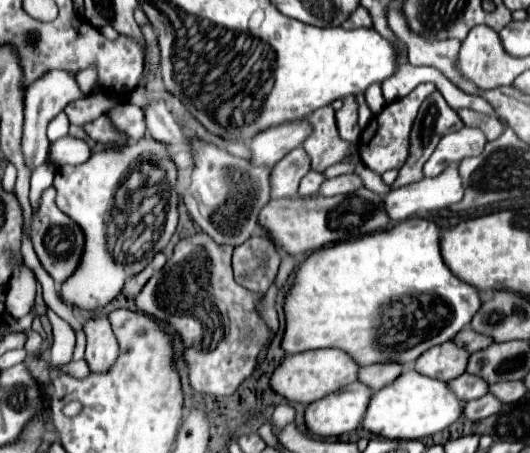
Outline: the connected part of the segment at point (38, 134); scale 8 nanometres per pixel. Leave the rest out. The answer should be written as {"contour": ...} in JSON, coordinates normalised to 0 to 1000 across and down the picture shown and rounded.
{"contour":[[[94,157],[87,161],[79,174],[72,174],[64,188],[57,188],[57,196],[47,203],[45,212],[45,283],[42,300],[42,329],[45,329],[45,347],[49,347],[49,364],[57,373],[68,373],[72,364],[91,355],[91,325],[94,311],[87,302],[87,276],[109,254],[132,223],[162,214],[151,205],[143,174],[121,157]]]}

